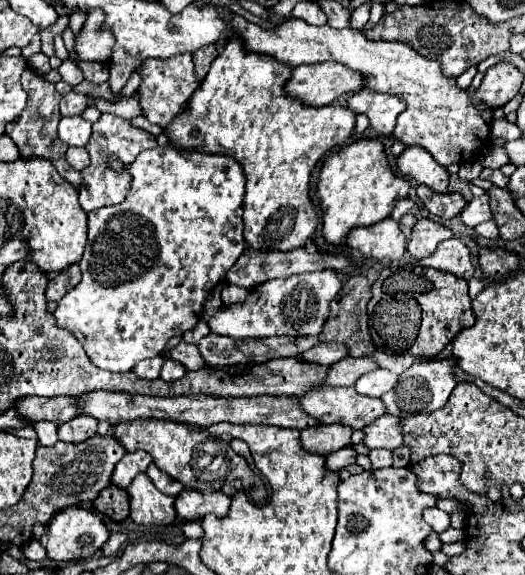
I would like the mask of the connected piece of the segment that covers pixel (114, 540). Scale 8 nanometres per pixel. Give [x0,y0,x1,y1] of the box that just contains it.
[102,532,128,556]

